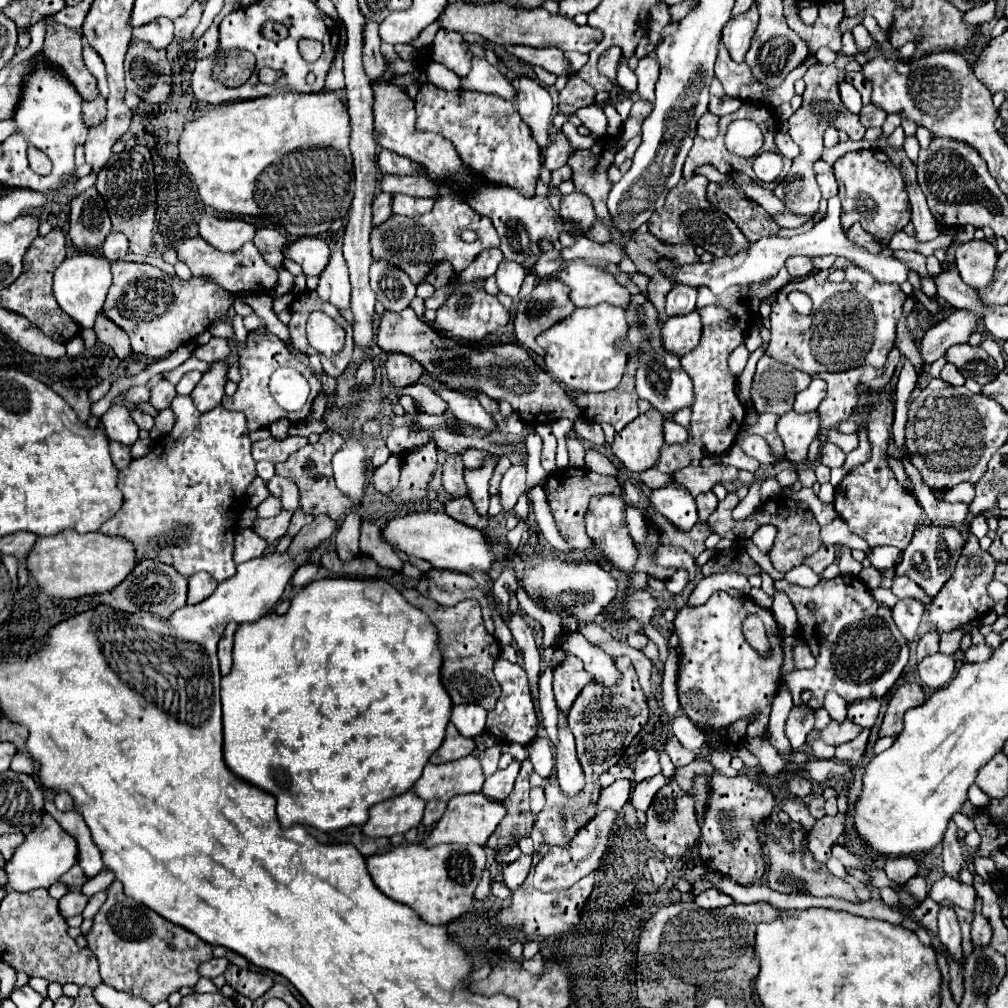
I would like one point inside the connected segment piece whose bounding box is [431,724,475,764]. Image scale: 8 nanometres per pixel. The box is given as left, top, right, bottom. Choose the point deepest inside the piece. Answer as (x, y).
(455, 746)

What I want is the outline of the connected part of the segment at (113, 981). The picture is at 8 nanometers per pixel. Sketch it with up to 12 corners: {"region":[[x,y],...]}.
{"region":[[107,888],[85,934],[103,982],[152,1006],[211,946]]}

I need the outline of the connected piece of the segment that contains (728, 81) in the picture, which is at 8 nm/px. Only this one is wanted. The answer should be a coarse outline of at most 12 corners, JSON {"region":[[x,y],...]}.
{"region":[[719,44],[715,76],[725,94],[739,98],[741,86],[759,82],[745,62],[735,64]]}

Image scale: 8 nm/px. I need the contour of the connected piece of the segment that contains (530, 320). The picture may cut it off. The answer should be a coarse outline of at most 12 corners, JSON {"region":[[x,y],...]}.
{"region":[[541,280],[519,302],[513,322],[519,344],[539,356],[545,328],[571,316],[569,288]]}

